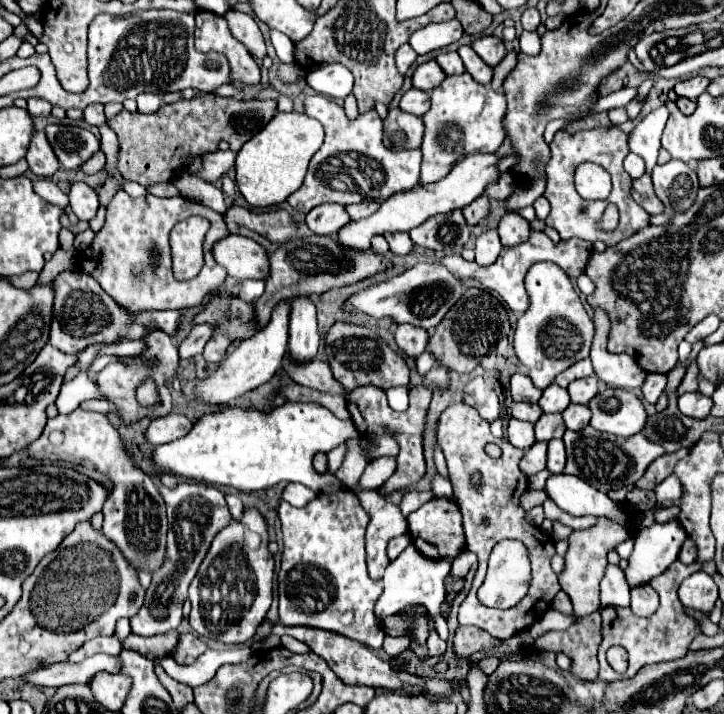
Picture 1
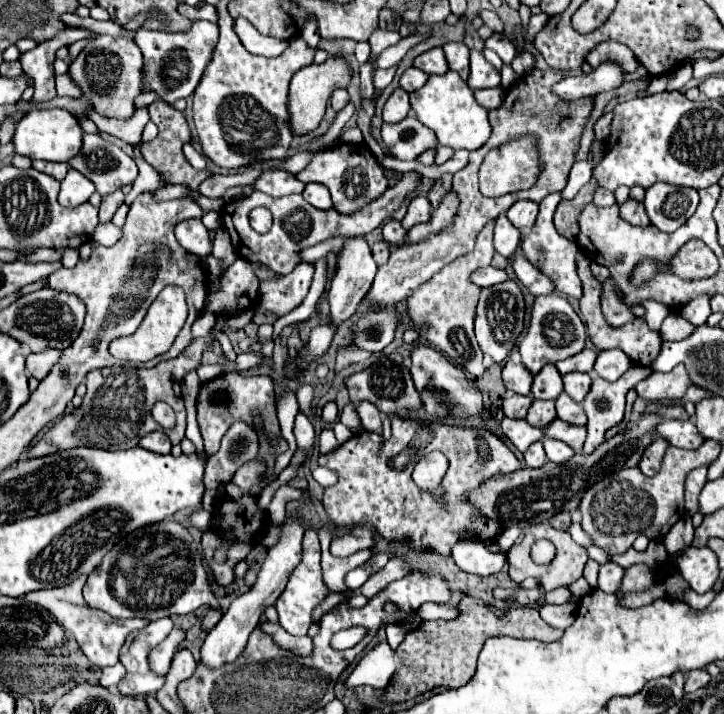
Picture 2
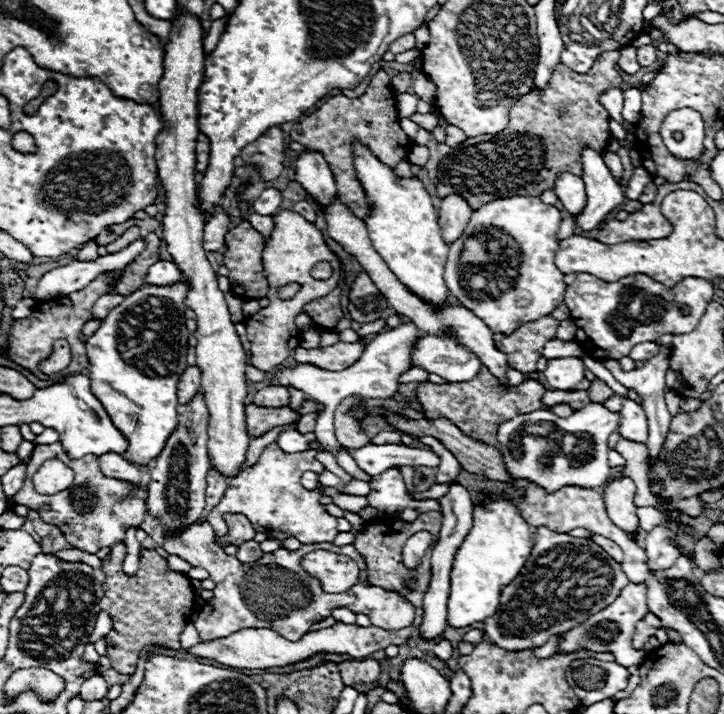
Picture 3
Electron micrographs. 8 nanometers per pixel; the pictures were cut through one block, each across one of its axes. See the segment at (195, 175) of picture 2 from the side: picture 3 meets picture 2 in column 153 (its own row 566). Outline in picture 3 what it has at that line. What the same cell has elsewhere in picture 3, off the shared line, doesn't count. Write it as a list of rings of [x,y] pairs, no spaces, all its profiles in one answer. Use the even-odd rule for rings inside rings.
[[[116,544],[110,550],[110,556],[102,562],[102,570],[106,574],[108,600],[110,600],[110,616],[114,622],[112,632],[108,632],[106,650],[112,662],[112,670],[118,674],[134,674],[138,654],[144,646],[168,646],[170,650],[180,650],[180,634],[184,626],[190,622],[194,614],[194,590],[190,586],[190,578],[184,574],[174,574],[168,570],[166,560],[152,550],[142,550],[140,570],[134,578],[128,578],[122,572],[122,560],[126,554],[124,544]]]

